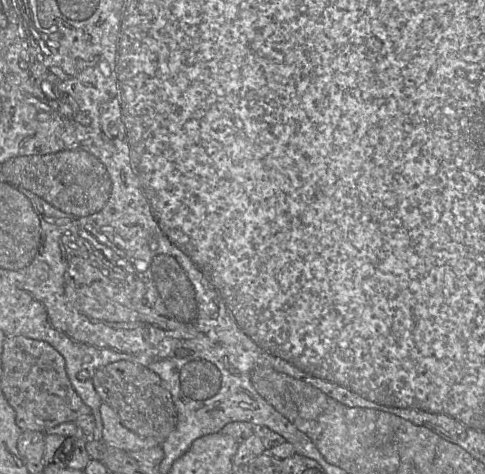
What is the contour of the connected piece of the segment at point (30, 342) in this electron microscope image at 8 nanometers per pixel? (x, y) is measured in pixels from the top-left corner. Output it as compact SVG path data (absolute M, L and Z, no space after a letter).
M25 336L6 337L2 352L1 389L9 405L15 411L17 426L23 432L46 432L62 423L76 422L78 418L89 415L91 409L86 406L74 390L65 367L63 356L50 344Z

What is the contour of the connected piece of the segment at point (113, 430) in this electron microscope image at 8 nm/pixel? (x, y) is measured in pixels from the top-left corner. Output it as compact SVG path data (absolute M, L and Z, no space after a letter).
M106 403L100 405L100 415L102 418L102 441L107 446L132 452L146 450L158 446L154 438L140 437L134 432L124 427L117 413Z

